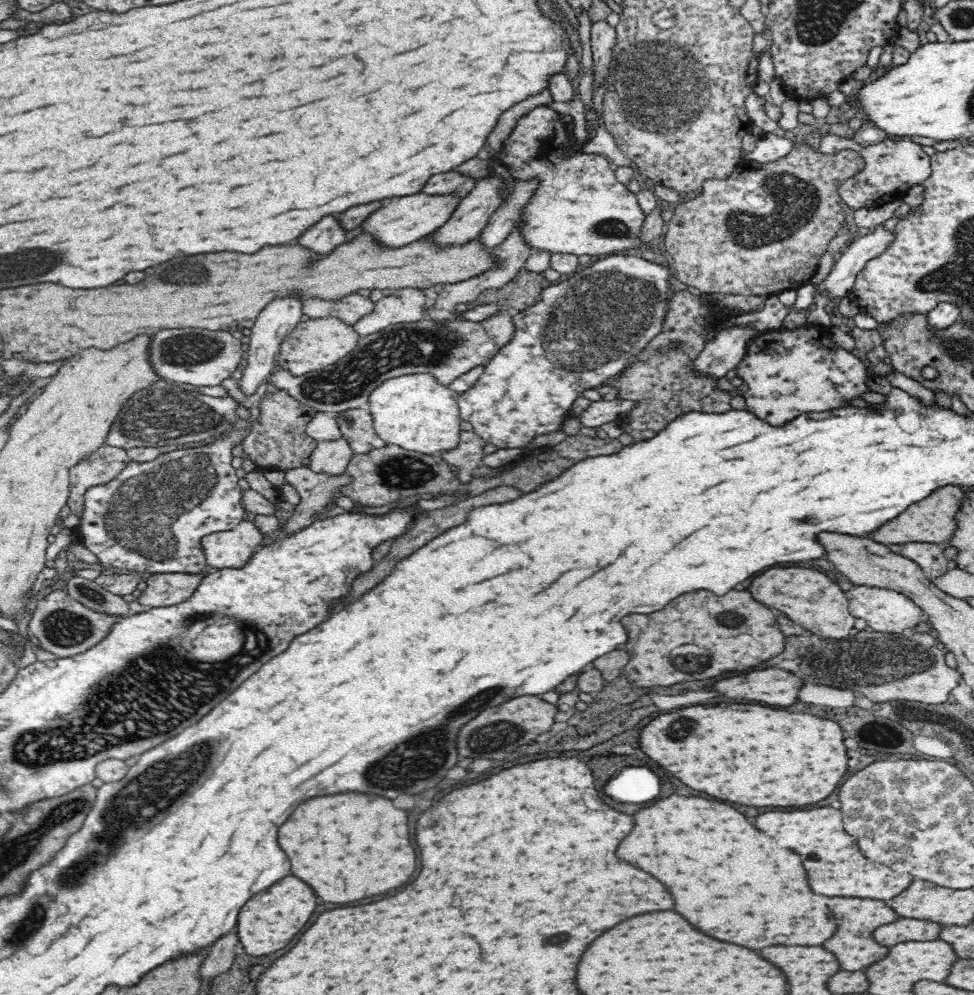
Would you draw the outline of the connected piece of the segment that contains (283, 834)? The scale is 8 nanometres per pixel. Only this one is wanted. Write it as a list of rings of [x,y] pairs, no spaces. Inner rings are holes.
[[[346,792],[306,800],[306,804],[300,804],[290,820],[282,824],[282,828],[278,830],[278,842],[292,862],[294,876],[314,886],[316,896],[320,896],[324,902],[344,904],[362,900],[366,896],[376,896],[382,890],[388,892],[406,884],[416,870],[416,850],[408,836],[406,812],[394,808],[388,798],[380,798],[374,794]],[[376,830],[382,830],[384,836],[376,836]]]

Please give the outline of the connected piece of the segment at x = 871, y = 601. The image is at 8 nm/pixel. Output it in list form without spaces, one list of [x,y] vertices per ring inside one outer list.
[[[862,585],[848,594],[850,614],[866,620],[869,630],[902,634],[922,618],[922,609],[895,590]]]

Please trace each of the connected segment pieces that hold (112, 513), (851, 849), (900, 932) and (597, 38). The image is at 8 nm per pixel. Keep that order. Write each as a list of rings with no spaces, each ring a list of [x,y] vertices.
[[[237,403],[236,409],[237,421],[222,434],[219,434],[215,441],[200,447],[177,449],[168,453],[162,453],[158,455],[151,462],[133,462],[131,460],[129,466],[122,470],[114,480],[109,483],[101,484],[98,486],[90,487],[85,492],[84,497],[84,510],[79,518],[79,524],[77,526],[77,534],[81,536],[81,545],[85,546],[98,558],[98,563],[105,567],[115,568],[117,571],[138,572],[143,575],[156,575],[157,573],[186,573],[196,574],[201,573],[202,568],[207,565],[204,549],[201,545],[201,538],[216,534],[217,532],[229,531],[235,526],[238,526],[244,520],[244,507],[242,500],[243,490],[238,485],[238,478],[236,477],[236,470],[230,462],[237,452],[235,449],[239,449],[244,438],[248,436],[250,432],[250,411],[248,408]]]
[[[824,806],[796,812],[764,812],[756,818],[756,828],[776,838],[782,848],[790,848],[802,856],[808,882],[816,894],[888,900],[904,892],[912,882],[908,874],[898,874],[888,866],[866,860],[858,850],[856,840],[846,834],[842,814],[836,808]]]
[[[902,918],[894,924],[886,924],[874,932],[874,938],[882,944],[898,944],[904,940],[936,940],[942,926],[926,920],[908,920]]]
[[[606,19],[591,24],[591,50],[593,54],[593,89],[607,82],[609,64],[616,42],[616,31]]]

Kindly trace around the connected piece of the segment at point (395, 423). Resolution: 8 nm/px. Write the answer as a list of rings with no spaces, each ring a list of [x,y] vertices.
[[[405,374],[390,377],[374,388],[367,409],[372,415],[376,434],[386,444],[434,455],[458,446],[462,421],[458,395],[447,385],[440,384],[432,374]]]

